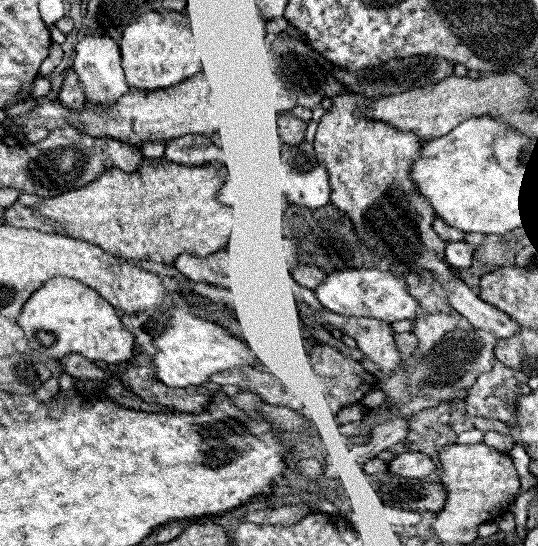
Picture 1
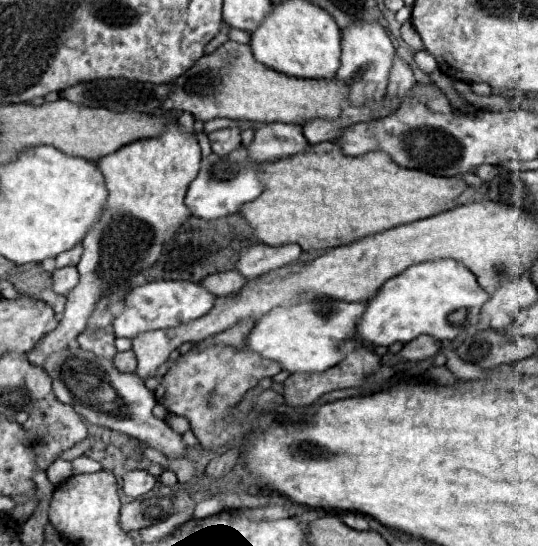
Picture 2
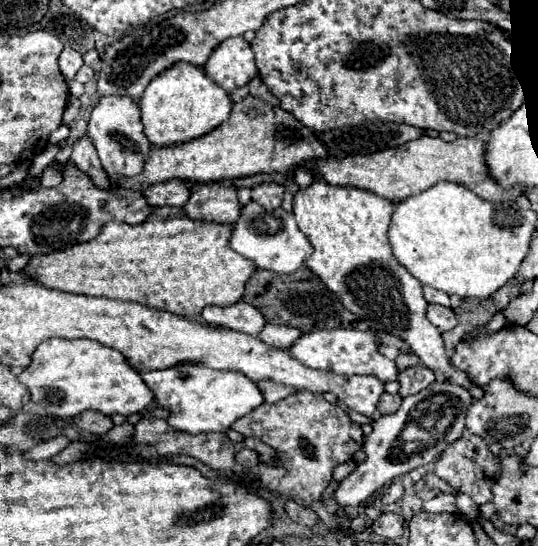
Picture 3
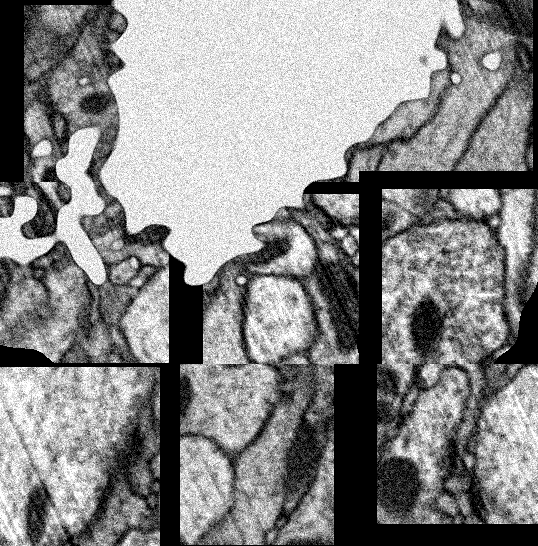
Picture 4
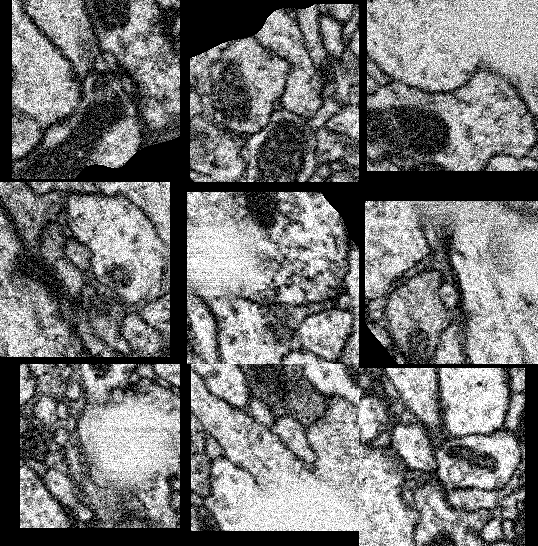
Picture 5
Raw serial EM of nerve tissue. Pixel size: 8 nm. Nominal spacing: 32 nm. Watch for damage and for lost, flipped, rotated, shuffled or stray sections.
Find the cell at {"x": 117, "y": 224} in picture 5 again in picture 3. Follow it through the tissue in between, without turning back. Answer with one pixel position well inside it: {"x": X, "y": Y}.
{"x": 69, "y": 376}

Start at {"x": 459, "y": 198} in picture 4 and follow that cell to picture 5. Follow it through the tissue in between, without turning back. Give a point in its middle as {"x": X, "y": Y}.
{"x": 322, "y": 335}

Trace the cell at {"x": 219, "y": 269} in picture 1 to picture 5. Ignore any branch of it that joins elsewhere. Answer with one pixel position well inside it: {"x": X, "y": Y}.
{"x": 287, "y": 430}

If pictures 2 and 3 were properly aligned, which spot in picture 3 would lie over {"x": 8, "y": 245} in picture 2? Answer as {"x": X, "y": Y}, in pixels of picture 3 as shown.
{"x": 493, "y": 277}

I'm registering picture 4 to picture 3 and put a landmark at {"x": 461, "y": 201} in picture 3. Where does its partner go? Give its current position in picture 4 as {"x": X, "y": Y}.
{"x": 206, "y": 521}

